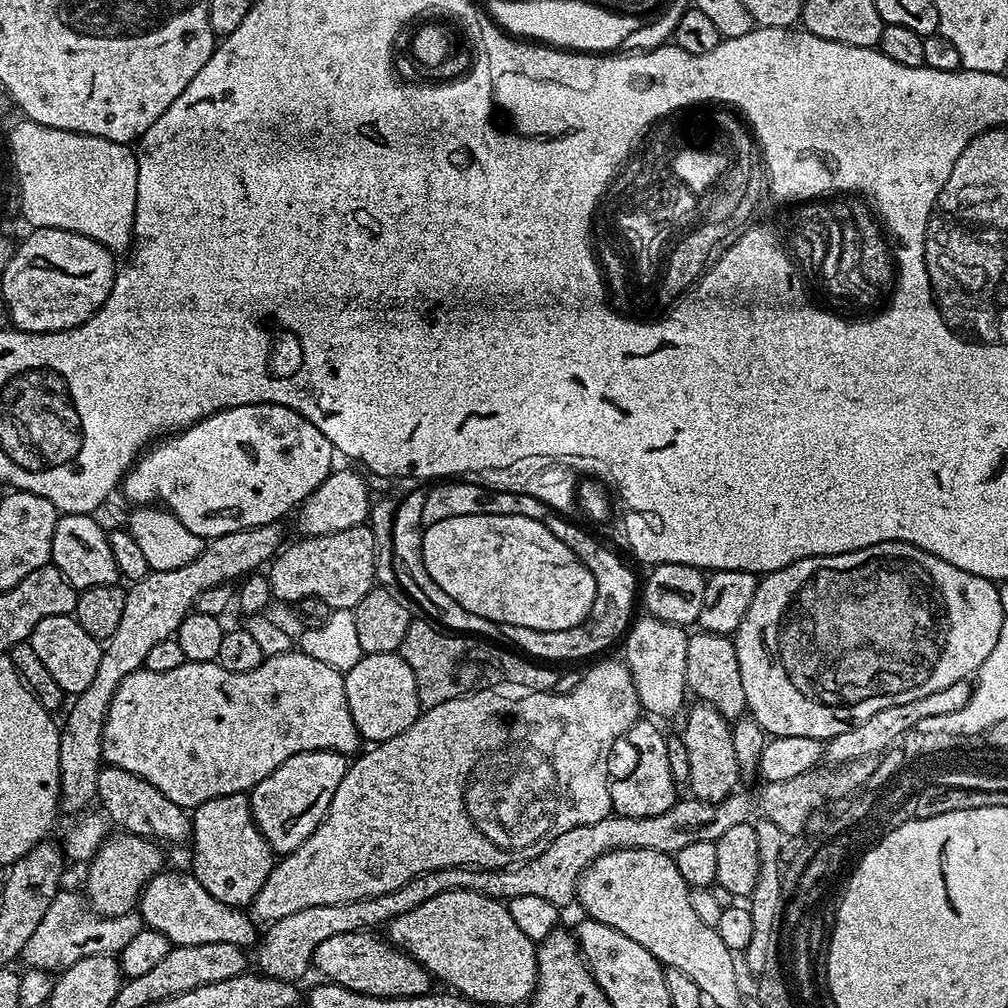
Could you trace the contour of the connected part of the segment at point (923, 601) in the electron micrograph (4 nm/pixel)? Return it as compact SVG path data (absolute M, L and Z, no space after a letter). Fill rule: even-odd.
M884 540L881 544L871 544L846 554L802 558L790 566L782 566L782 570L774 570L759 577L754 590L754 602L750 602L750 610L746 610L746 618L742 618L734 634L738 674L742 674L742 690L746 690L748 712L751 719L764 727L769 737L793 736L830 741L845 730L866 722L870 714L886 710L886 706L902 706L906 702L926 698L926 694L946 690L946 686L954 686L954 682L959 680L975 677L982 662L986 662L990 655L990 650L994 650L1005 619L1002 601L998 598L998 587L993 581L978 574L970 574L966 570L958 570L958 566L950 566L950 562L942 562L942 558L913 544Z

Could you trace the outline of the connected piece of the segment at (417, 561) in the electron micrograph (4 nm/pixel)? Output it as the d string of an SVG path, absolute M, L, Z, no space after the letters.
M420 488L420 490L414 490L397 501L394 530L392 531L392 561L394 562L394 574L398 578L400 592L413 605L416 603L425 612L421 613L431 623L438 626L440 612L452 612L454 598L450 598L450 594L446 594L446 590L442 590L442 586L438 586L438 582L434 582L434 578L430 578L430 574L426 574L426 562L422 558L422 538L426 527L422 518L425 496L426 490Z

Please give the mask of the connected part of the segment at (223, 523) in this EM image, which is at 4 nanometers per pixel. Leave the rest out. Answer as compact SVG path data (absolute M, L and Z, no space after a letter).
M243 404L233 408L223 408L222 411L215 412L215 414L208 416L205 420L200 420L197 424L190 425L189 428L184 429L179 434L169 434L157 439L151 447L136 457L136 463L124 473L122 477L122 493L124 492L125 498L129 500L129 505L132 506L152 506L159 502L167 511L173 512L178 518L178 522L182 522L182 526L186 526L186 530L190 530L193 534L198 534L205 538L221 536L222 534L234 534L234 530L246 530L254 526L283 521L285 519L283 516L288 511L291 513L293 510L299 509L301 502L311 492L318 490L318 486L322 486L324 479L334 471L332 456L334 457L334 449L330 438L326 438L326 434L322 434L322 430L318 430L318 426L314 426L314 422L302 418L302 414L277 404Z

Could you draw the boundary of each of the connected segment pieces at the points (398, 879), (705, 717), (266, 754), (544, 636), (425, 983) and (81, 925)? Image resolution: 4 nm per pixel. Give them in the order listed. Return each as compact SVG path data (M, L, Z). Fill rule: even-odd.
M608 658L597 659L591 665L593 668L581 675L578 686L574 686L572 692L528 692L517 695L520 696L517 700L507 700L492 692L476 692L473 696L461 694L450 702L442 702L442 706L423 709L414 726L402 730L402 734L394 738L373 743L369 752L361 751L349 763L342 782L338 782L338 790L334 790L334 798L330 798L330 806L314 834L310 834L310 838L306 838L298 850L281 855L275 861L265 885L251 902L251 915L257 921L271 922L286 914L294 914L294 910L306 910L306 906L326 906L390 894L398 890L398 886L406 886L406 882L415 876L443 868L509 868L512 864L524 864L546 850L548 844L558 838L558 834L566 834L566 830L574 830L574 826L590 826L590 822L602 822L602 818L613 815L608 755L616 739L619 736L620 739L627 737L629 730L641 719L642 709L628 665L620 658L604 659Z
M703 702L693 703L693 708L687 709L688 717L684 720L684 733L682 739L686 746L686 754L690 754L690 778L687 787L692 788L691 795L697 800L709 800L710 803L718 802L729 796L731 792L737 791L742 773L738 766L738 758L734 758L734 738L732 737L732 724L714 706Z
M291 650L280 653L277 656L265 656L264 660L254 670L245 672L231 672L215 662L186 662L175 670L146 670L139 668L131 672L114 690L114 696L108 707L106 722L104 723L104 747L103 763L105 765L130 770L130 774L138 774L138 778L146 778L150 786L158 786L170 802L174 802L185 810L193 810L208 799L221 798L222 795L251 793L262 778L266 778L274 770L286 762L294 754L302 754L306 750L330 750L341 752L343 756L351 757L359 753L362 748L360 731L354 726L354 718L350 714L350 706L346 702L346 686L344 685L344 673L334 670L334 666L326 666L326 662L318 662L318 658L310 658L310 654L299 650Z
M550 510L547 514L541 515L541 517L537 518L537 521L542 522L544 525L546 525L546 527L548 527L548 529L550 530L550 534L554 534L554 538L559 538L561 542L566 542L566 546L570 546L570 550L574 550L574 554L581 560L581 562L583 562L583 564L586 566L586 570L590 570L594 574L594 586L596 587L596 593L594 594L594 606L590 610L590 614L587 616L587 618L584 619L584 621L582 621L582 623L580 623L578 626L570 626L570 630L554 630L553 632L547 632L546 630L530 630L530 626L510 626L509 624L503 625L502 628L503 637L507 641L509 639L513 640L513 642L517 644L517 646L515 645L515 647L519 649L519 651L523 653L525 657L531 658L533 661L536 662L556 662L552 660L588 660L588 659L589 659L588 661L591 661L593 658L599 657L601 654L607 653L604 651L606 651L607 648L610 647L611 644L614 643L616 639L617 643L617 641L619 641L621 637L623 637L625 633L627 633L634 619L634 611L632 612L632 607L635 606L636 600L638 604L638 582L636 586L636 576L634 573L632 573L631 566L628 565L627 562L624 561L623 558L620 557L619 554L616 553L614 549L607 548L607 546L604 545L603 542L600 541L598 537L591 536L591 534L588 533L587 530L584 529L582 525L575 524L574 521L568 519L572 518L569 518L567 515L565 515L565 513L553 512Z
M368 930L326 938L314 950L311 967L315 971L317 968L325 981L371 996L424 996L434 984L433 977L413 956L400 951L387 939L379 940Z
M62 890L54 902L50 902L50 910L46 910L42 922L38 922L38 930L34 930L30 942L26 942L24 947L22 960L28 968L59 974L74 966L74 962L82 962L82 958L119 957L127 943L143 930L144 919L139 911L133 910L117 916L99 916L96 911L86 907L85 897L81 893L80 896L76 892Z

